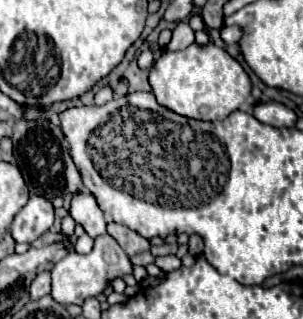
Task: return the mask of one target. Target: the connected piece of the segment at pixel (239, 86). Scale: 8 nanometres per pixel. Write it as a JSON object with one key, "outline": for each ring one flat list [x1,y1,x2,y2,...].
{"outline":[[192,43,182,51,162,53,162,57,150,69,150,85,160,105,168,107,178,115,200,121,226,119,232,111,240,109,250,99,252,89,250,77,244,67,214,43]]}

